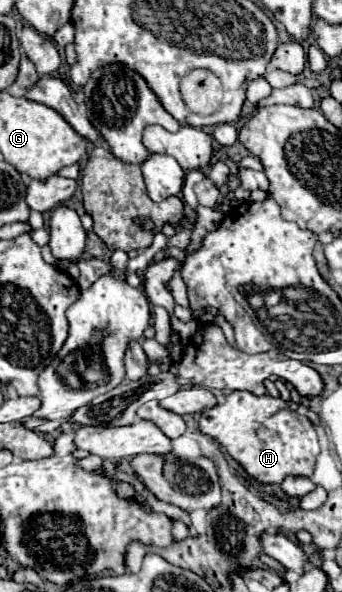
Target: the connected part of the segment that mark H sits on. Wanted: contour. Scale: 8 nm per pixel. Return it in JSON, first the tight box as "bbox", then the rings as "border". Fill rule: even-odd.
{"bbox":[199,391,319,483],"border":[[[233,391],[225,403],[205,409],[199,419],[201,433],[213,437],[259,483],[281,483],[289,475],[311,477],[319,455],[319,439],[313,423],[289,409],[289,403],[271,395],[257,397],[249,391]]]}

